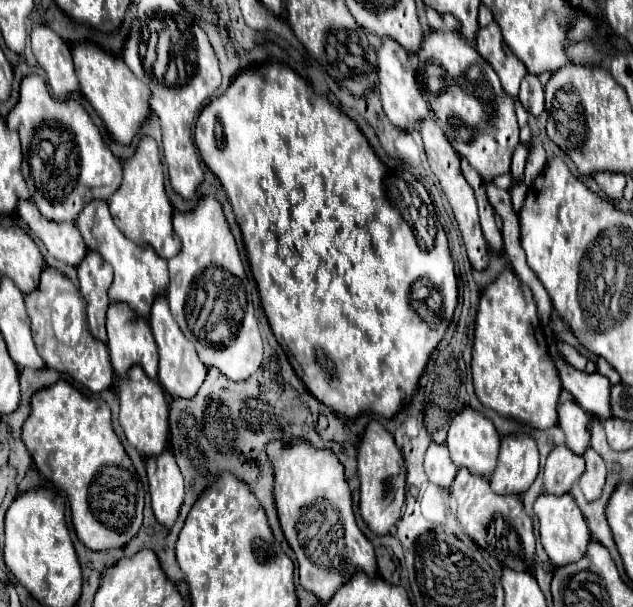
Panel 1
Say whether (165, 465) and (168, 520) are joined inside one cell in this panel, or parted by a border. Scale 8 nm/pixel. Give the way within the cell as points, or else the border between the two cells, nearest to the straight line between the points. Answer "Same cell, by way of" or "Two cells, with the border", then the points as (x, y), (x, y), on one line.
Same cell, by way of (168, 482)

